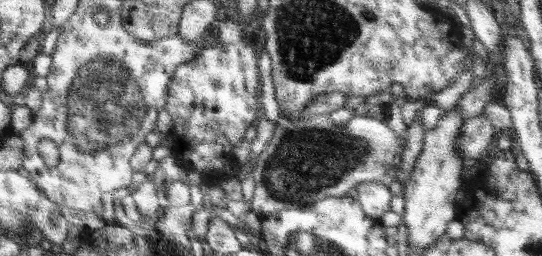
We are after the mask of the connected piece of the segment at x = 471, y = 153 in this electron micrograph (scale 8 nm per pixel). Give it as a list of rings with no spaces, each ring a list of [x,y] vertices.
[[[484,112],[469,118],[464,124],[463,134],[459,139],[459,151],[456,153],[460,153],[461,159],[479,159],[498,134]]]

